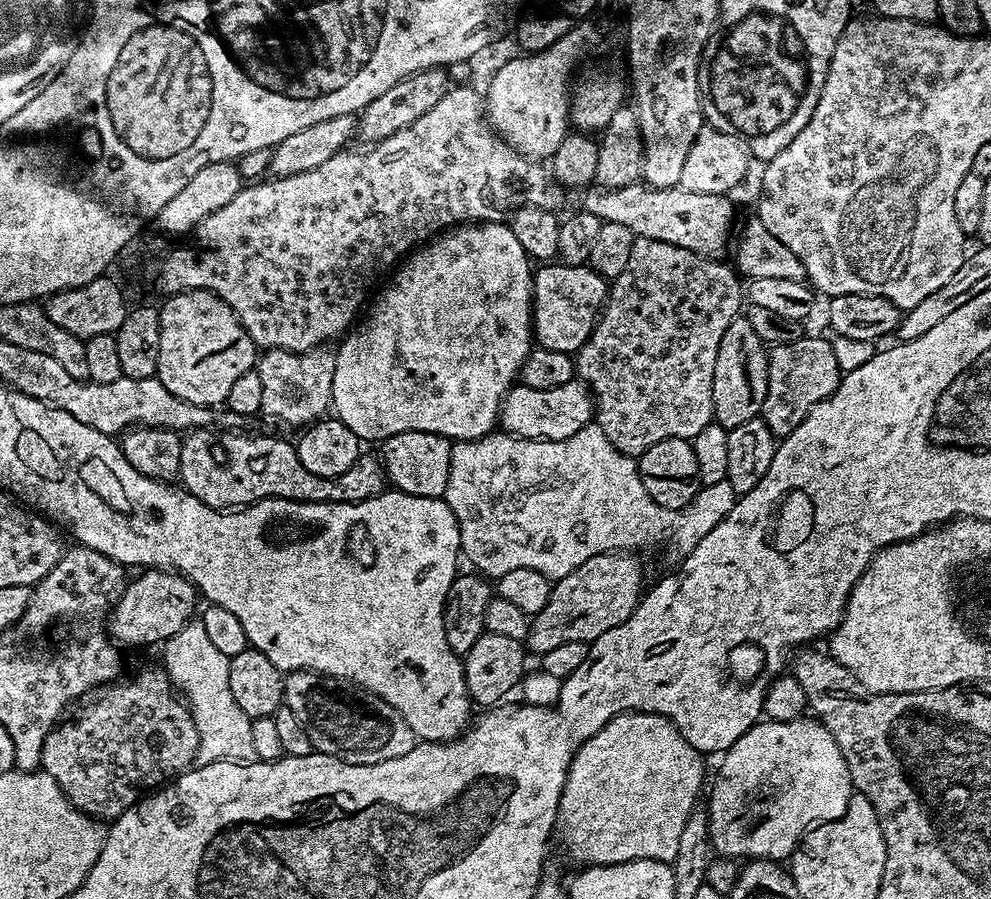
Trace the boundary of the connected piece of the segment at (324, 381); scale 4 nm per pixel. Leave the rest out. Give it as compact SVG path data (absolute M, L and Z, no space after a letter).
M281 348L267 349L259 357L254 371L262 378L262 406L260 412L280 424L289 424L295 430L321 419L332 403L335 351L313 350L291 352Z

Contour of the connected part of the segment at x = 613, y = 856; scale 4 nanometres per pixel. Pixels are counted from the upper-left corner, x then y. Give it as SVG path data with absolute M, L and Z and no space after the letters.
M625 712L622 716L616 716L594 738L590 738L576 751L576 757L568 771L568 777L564 783L564 793L560 799L560 811L558 813L558 840L564 843L568 856L576 866L591 866L593 864L621 864L622 862L634 862L635 860L657 860L667 864L678 854L678 838L682 829L686 827L686 818L698 807L696 800L700 796L700 787L704 784L704 760L705 757L666 719L665 716L656 716L652 712Z

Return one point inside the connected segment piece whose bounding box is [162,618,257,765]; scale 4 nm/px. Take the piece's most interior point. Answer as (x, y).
(190, 659)

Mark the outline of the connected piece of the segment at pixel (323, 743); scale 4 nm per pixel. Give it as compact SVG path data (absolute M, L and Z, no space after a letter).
M321 672L287 673L284 676L283 707L289 708L294 718L298 718L315 751L345 760L347 764L373 764L386 762L390 758L402 758L402 754L410 754L410 750L418 743L406 718L402 718L402 714L398 714L398 710L394 710L390 702L378 698L362 686L351 684L348 680L339 680L337 676L327 676Z

